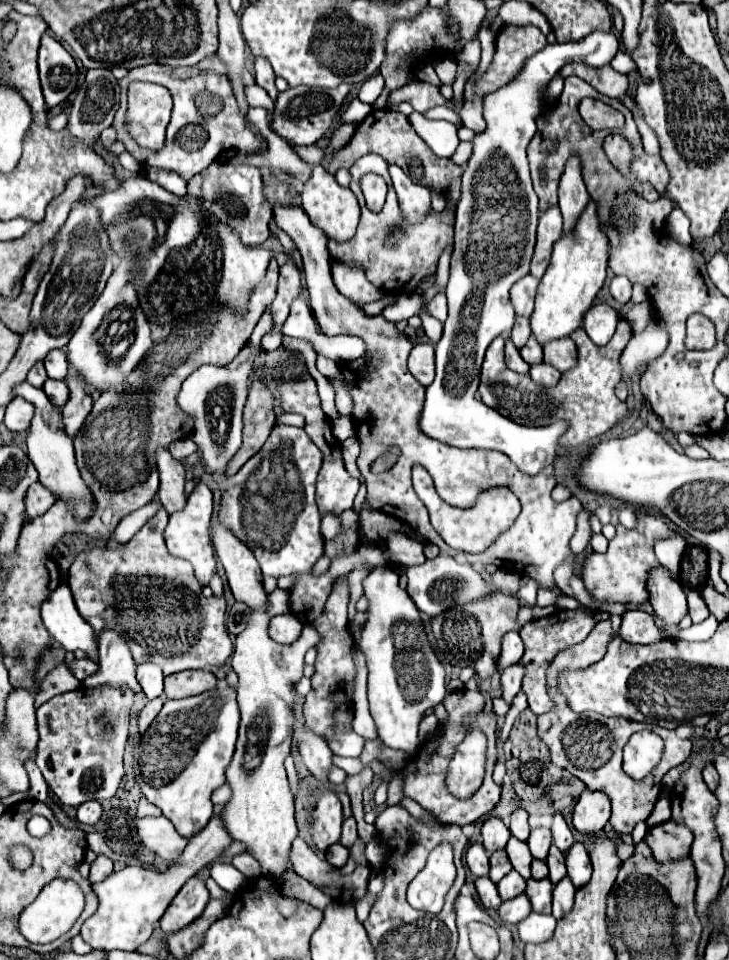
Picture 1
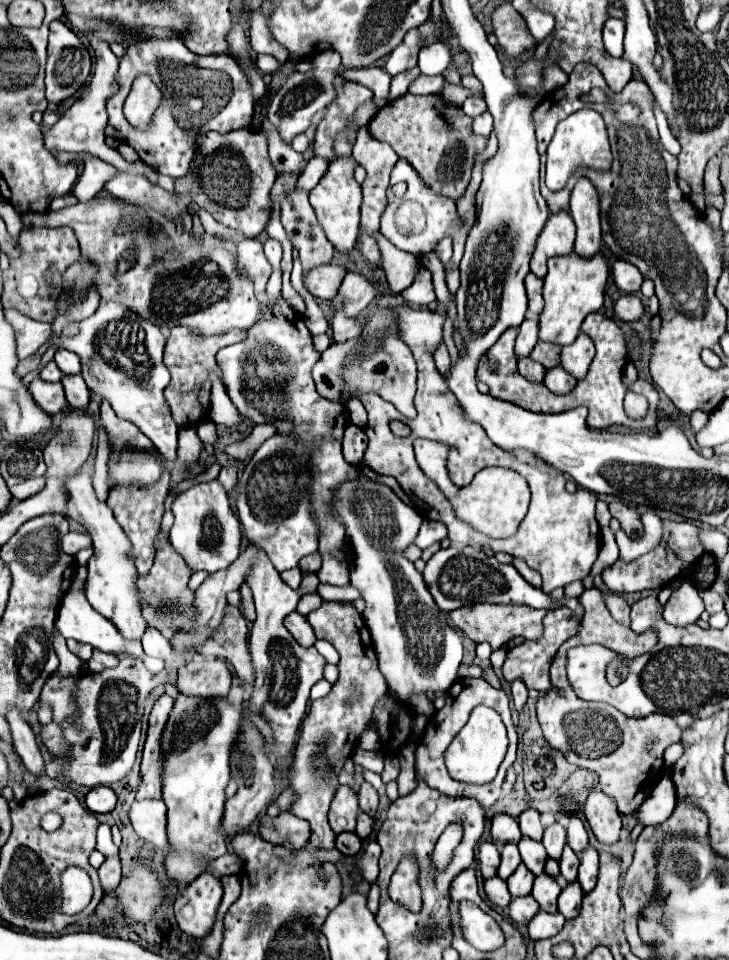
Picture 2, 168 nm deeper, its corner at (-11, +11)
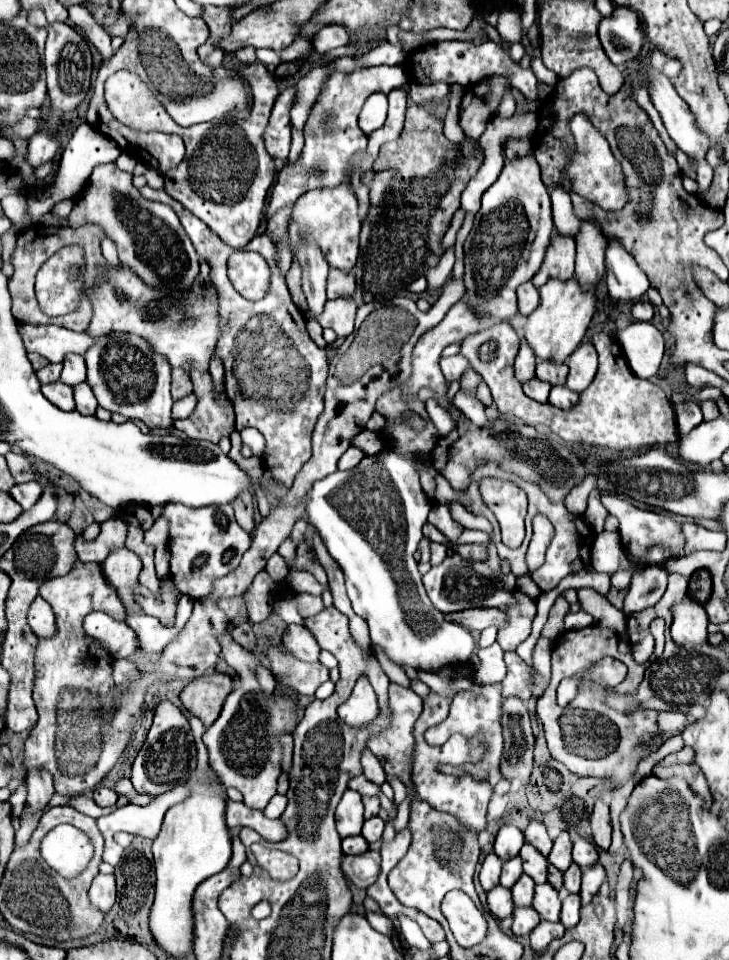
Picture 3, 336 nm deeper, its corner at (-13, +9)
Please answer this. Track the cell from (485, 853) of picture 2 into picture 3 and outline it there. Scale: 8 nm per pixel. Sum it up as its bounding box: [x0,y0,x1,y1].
[479,852,503,892]

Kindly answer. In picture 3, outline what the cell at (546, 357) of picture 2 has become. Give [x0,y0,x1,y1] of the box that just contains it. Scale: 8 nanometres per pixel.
[537,362,567,386]

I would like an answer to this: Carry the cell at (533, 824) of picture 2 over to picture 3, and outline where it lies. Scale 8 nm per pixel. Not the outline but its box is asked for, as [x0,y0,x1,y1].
[525,820,553,856]

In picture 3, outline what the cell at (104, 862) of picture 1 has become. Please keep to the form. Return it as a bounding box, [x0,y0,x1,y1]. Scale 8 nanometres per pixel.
[89,874,115,914]

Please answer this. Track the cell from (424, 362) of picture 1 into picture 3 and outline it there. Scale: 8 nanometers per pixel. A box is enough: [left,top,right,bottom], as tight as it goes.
[441,354,471,382]

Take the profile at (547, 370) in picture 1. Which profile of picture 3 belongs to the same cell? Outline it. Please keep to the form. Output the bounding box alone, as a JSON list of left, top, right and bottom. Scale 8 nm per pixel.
[549,386,579,410]

